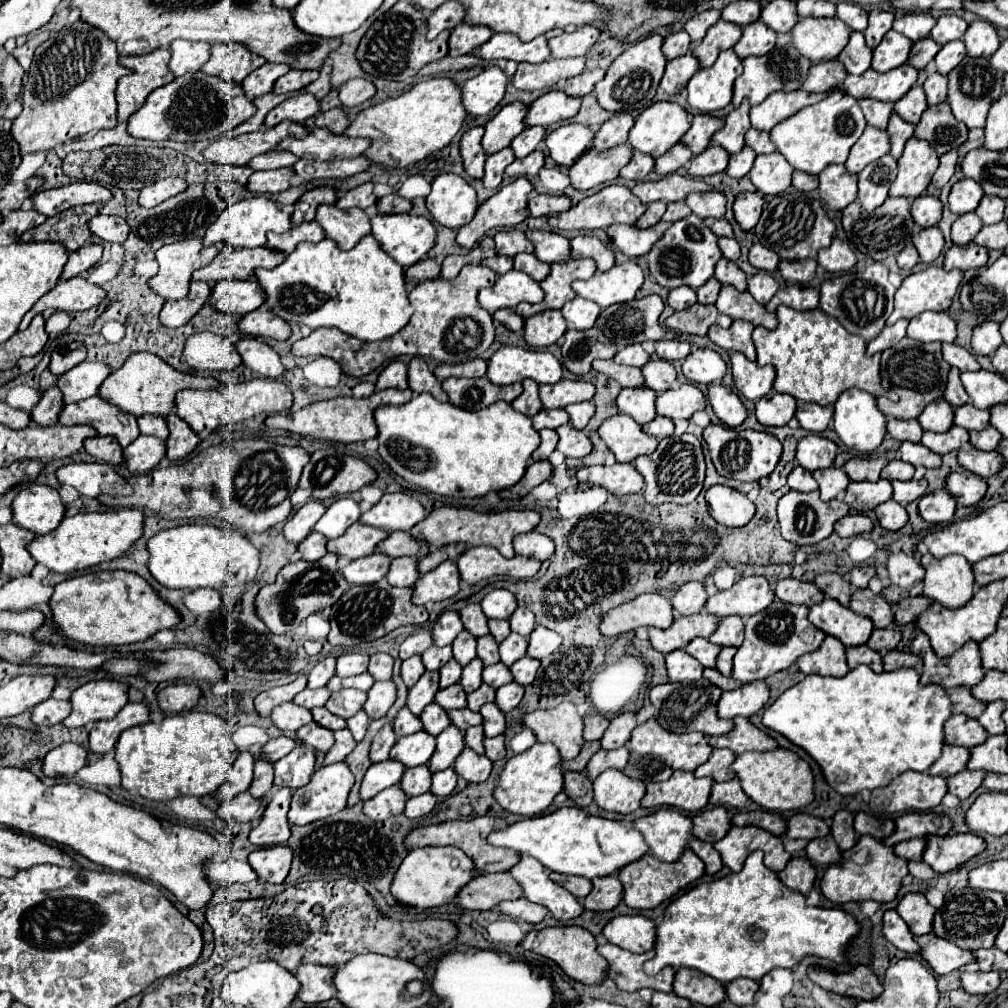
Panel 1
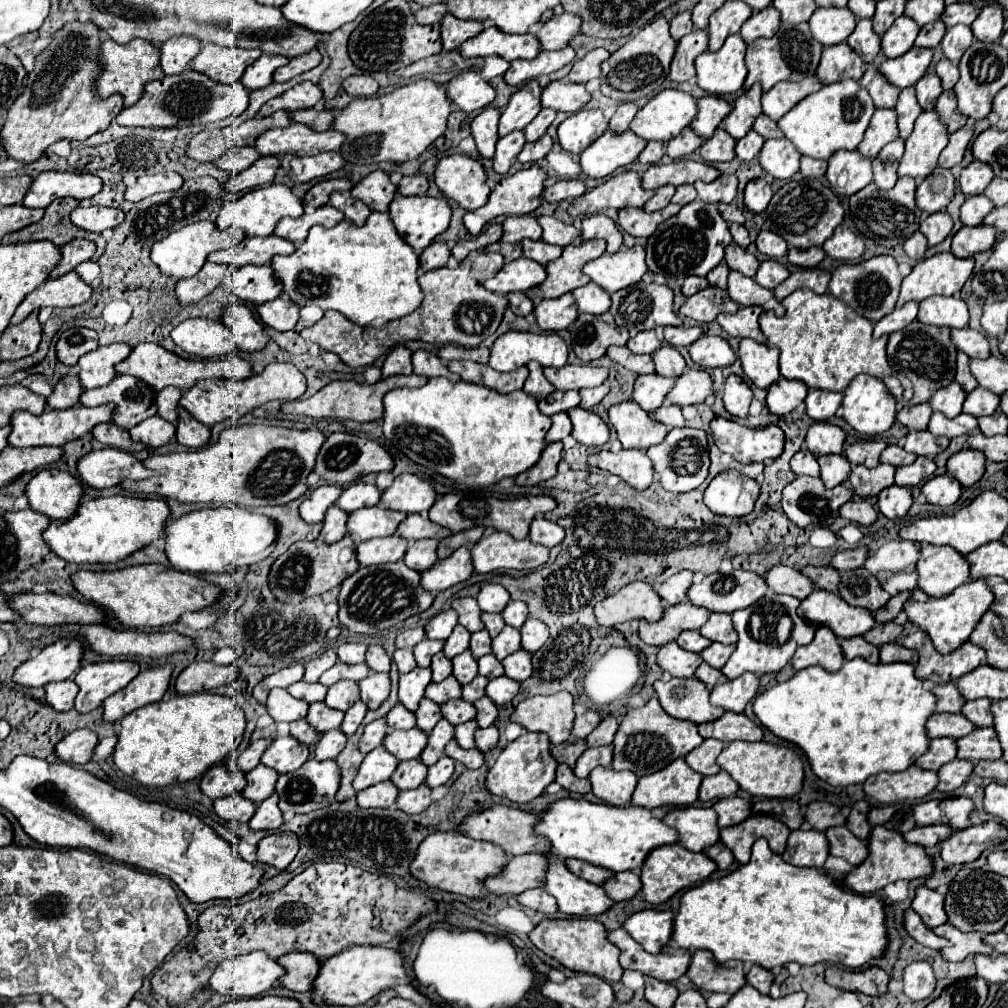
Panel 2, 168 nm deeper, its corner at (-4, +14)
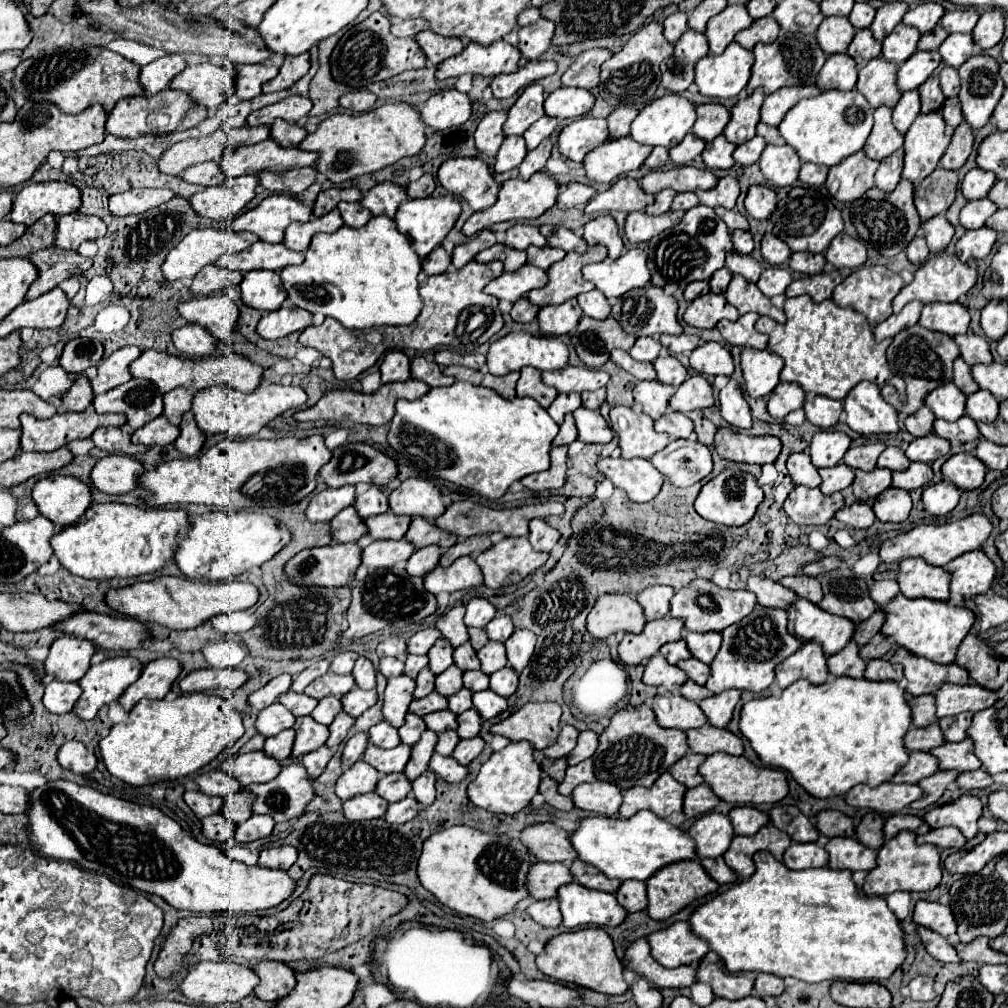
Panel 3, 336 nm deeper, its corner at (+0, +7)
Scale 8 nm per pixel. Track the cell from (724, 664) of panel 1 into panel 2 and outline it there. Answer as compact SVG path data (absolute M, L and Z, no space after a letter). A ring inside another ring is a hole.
M711 643L707 649L703 649L699 655L701 659L711 665L713 669L721 669L727 663L727 657L731 655L731 649L735 645L719 645L719 643Z

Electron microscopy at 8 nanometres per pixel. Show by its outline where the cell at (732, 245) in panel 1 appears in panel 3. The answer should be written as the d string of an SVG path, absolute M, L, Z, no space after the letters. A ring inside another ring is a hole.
M733 230L731 234L731 240L733 240L733 248L741 254L751 254L753 250L753 238L749 232L743 232L743 230Z

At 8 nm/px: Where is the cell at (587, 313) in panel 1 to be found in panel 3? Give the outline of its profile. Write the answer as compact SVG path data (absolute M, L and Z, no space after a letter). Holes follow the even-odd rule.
M591 290L591 292L579 294L577 300L579 300L579 306L581 306L583 314L589 316L589 318L605 320L609 316L609 312L611 312L611 306L609 306L607 298L599 290Z

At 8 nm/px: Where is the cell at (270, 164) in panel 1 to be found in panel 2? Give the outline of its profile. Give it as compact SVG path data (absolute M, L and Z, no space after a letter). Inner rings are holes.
M241 147L241 149L231 149L231 151L223 153L219 159L213 161L213 165L219 171L225 171L229 175L237 175L237 173L245 171L249 165L253 165L257 159L259 159L259 153L255 153L255 149Z

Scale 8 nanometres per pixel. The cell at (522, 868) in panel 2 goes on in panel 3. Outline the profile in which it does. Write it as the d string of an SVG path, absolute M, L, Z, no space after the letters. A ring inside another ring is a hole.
M535 862L527 872L527 892L535 900L553 898L557 888L571 882L569 866L563 862Z

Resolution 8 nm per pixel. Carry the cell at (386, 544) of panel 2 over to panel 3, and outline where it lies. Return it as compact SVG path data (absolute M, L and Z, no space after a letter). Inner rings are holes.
M377 540L363 550L361 560L369 568L391 568L399 562L405 562L413 552L415 552L415 546L409 544L407 540L399 540L399 542Z

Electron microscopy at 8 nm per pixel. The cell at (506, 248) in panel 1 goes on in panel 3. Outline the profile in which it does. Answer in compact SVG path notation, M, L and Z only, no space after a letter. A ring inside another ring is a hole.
M513 224L507 232L505 232L505 246L515 248L515 250L527 250L527 246L535 244L535 246L545 246L547 240L543 238L543 234L539 232L537 226L527 226L527 224Z

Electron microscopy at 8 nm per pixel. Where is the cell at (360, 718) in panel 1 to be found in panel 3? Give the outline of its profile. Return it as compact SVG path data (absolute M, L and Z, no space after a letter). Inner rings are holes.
M345 712L337 714L335 720L333 720L333 724L329 726L331 736L329 736L329 740L327 740L325 744L327 744L329 748L337 748L337 746L345 740L345 736L347 736L347 732L349 732L349 728L351 728L353 724L355 724L355 718L347 716Z

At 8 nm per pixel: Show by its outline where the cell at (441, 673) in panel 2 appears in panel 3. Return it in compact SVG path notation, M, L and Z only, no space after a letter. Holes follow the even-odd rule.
M423 668L417 676L417 688L415 688L415 698L425 698L427 694L431 694L435 690L435 674L429 668Z

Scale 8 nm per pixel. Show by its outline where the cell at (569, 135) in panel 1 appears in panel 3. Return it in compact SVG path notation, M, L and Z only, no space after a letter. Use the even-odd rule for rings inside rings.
M579 118L559 134L559 152L573 162L581 162L587 152L609 138L605 118Z

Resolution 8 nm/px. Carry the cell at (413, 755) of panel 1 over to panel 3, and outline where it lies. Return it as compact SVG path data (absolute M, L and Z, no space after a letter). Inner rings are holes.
M369 744L363 754L363 760L373 768L377 768L379 774L403 772L409 758L411 758L411 746L405 746L405 744L399 744L391 750L375 748L375 744Z

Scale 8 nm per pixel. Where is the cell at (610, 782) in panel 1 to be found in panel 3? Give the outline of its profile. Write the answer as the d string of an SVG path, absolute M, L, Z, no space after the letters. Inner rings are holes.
M603 780L583 782L573 790L573 800L577 808L589 810L601 816L615 816L623 800L623 790Z

